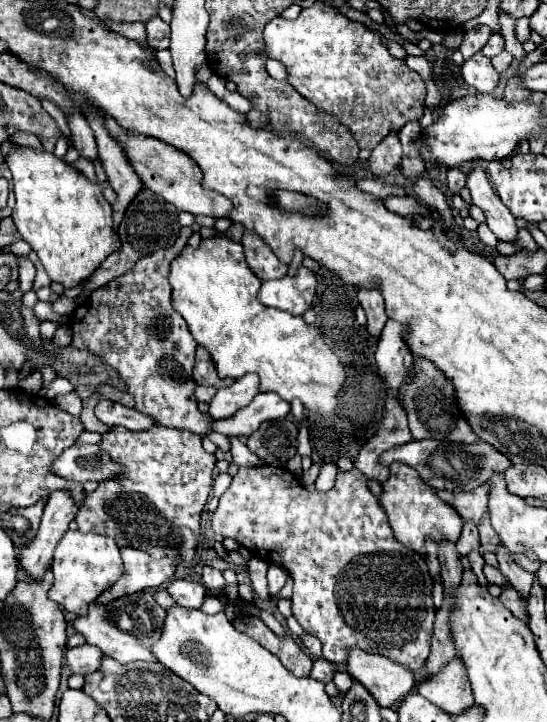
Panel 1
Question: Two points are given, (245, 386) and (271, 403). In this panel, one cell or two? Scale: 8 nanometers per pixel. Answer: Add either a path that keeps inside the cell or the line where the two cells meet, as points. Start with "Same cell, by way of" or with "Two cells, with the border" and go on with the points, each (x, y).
Two cells, with the border (213, 420), (233, 417), (242, 407), (249, 405), (254, 400), (254, 397), (261, 392)

